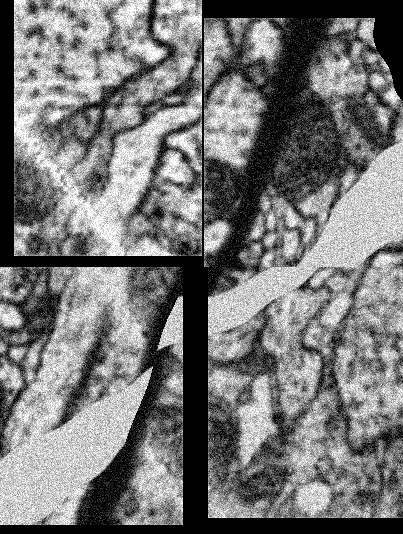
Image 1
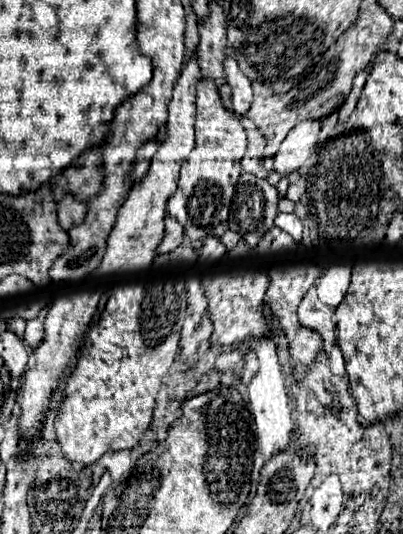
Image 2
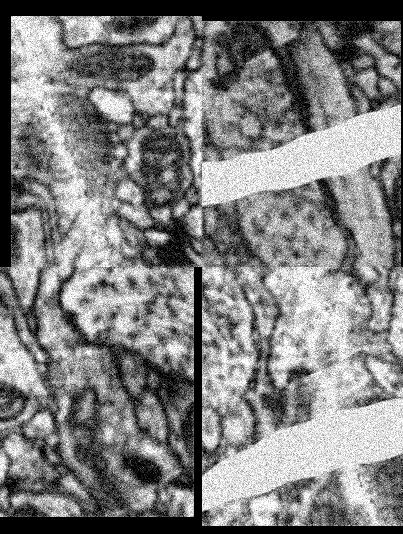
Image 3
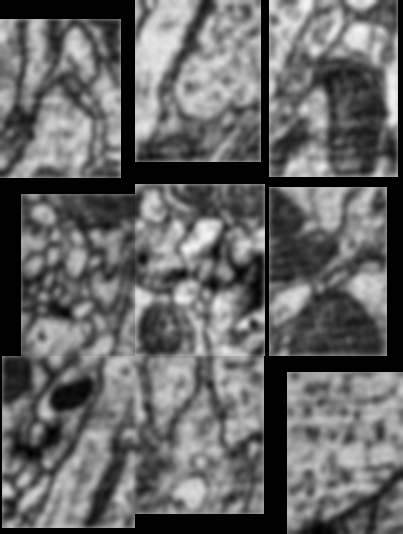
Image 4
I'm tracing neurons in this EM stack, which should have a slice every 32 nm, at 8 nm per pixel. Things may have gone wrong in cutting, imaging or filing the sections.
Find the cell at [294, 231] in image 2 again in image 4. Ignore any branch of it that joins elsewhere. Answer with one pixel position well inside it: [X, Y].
[42, 214]

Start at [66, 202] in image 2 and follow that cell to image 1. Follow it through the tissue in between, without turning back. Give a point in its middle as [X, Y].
[73, 151]

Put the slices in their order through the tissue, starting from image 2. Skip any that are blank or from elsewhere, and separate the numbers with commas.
2, 1, 4, 3

